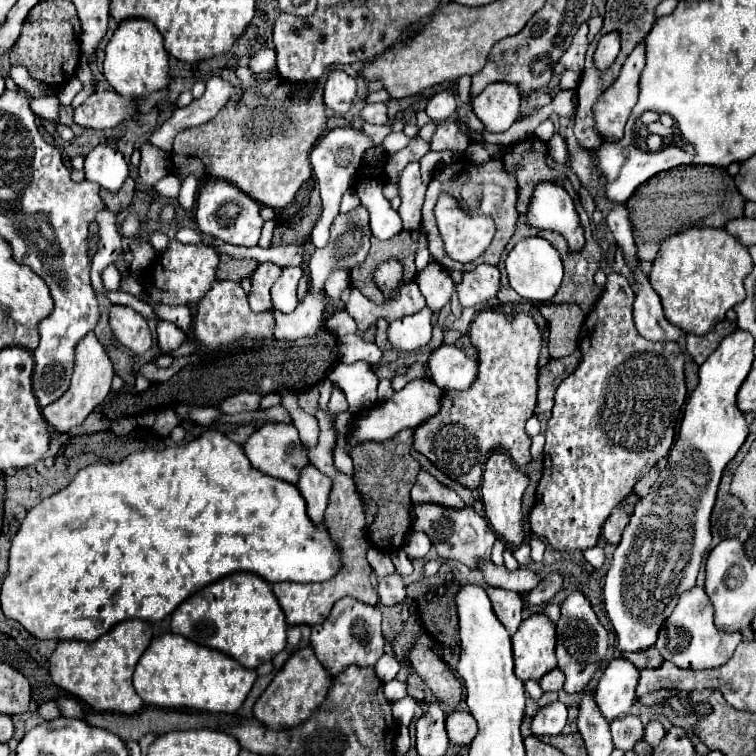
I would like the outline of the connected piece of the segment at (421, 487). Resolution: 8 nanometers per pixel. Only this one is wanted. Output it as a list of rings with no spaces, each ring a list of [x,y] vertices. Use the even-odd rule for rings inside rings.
[[[426,470],[418,474],[418,480],[412,488],[412,502],[414,504],[440,504],[444,508],[464,508],[466,506],[454,490],[442,486]]]

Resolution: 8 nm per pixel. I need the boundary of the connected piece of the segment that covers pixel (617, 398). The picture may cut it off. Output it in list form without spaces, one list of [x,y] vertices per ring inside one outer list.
[[[610,274],[608,276],[608,284],[606,290],[602,294],[602,298],[598,300],[598,304],[594,306],[594,310],[588,314],[584,326],[582,326],[582,334],[584,336],[578,342],[578,350],[582,352],[582,362],[576,368],[576,372],[572,376],[568,376],[566,380],[562,380],[562,384],[556,390],[556,404],[552,408],[552,418],[548,420],[546,426],[546,448],[544,448],[544,472],[542,472],[542,480],[536,488],[536,506],[532,510],[532,524],[530,530],[538,536],[542,536],[552,548],[556,550],[586,550],[596,546],[598,536],[602,532],[602,526],[606,522],[606,518],[610,516],[610,512],[614,510],[616,504],[620,504],[634,488],[634,484],[646,476],[646,472],[664,456],[668,456],[672,444],[674,444],[674,428],[680,416],[680,408],[686,400],[686,386],[684,386],[684,354],[682,348],[676,342],[650,342],[646,338],[642,338],[634,326],[634,318],[632,318],[632,304],[634,304],[634,292],[628,284],[628,280],[620,274]]]

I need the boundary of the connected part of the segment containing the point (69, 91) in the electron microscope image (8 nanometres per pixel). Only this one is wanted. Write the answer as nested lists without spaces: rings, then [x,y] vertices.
[[[74,78],[74,80],[70,80],[64,88],[62,88],[62,92],[60,92],[60,102],[64,104],[64,106],[70,106],[70,102],[74,100],[74,96],[80,92],[84,88],[84,84],[78,80],[78,78]]]

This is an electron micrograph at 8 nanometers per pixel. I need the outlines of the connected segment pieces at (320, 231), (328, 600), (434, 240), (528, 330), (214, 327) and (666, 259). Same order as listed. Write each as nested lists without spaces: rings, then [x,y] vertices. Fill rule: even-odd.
[[[334,128],[330,130],[312,150],[312,168],[320,186],[320,194],[322,194],[322,204],[324,204],[324,212],[322,218],[316,222],[314,230],[312,230],[312,244],[314,248],[324,248],[328,246],[328,238],[330,238],[330,224],[332,220],[338,216],[340,212],[340,202],[344,192],[348,192],[354,184],[354,176],[356,170],[360,166],[362,156],[372,150],[376,144],[360,130],[360,128]]]
[[[320,408],[316,412],[316,418],[320,422],[320,438],[318,438],[318,444],[316,448],[310,452],[310,458],[314,462],[316,468],[320,468],[320,472],[328,474],[332,478],[332,494],[330,494],[330,506],[326,510],[326,526],[328,526],[328,532],[330,532],[330,538],[334,544],[338,544],[338,550],[340,550],[340,560],[342,560],[342,566],[338,570],[338,574],[334,578],[330,578],[328,582],[320,582],[320,584],[290,584],[290,582],[278,582],[272,586],[272,592],[276,594],[282,610],[284,610],[284,616],[286,616],[286,622],[296,626],[296,624],[308,624],[308,626],[314,626],[322,620],[326,620],[326,616],[330,614],[332,606],[336,600],[344,598],[344,596],[350,596],[350,598],[356,598],[364,604],[376,604],[378,602],[378,596],[376,596],[376,590],[372,586],[372,568],[366,560],[366,552],[370,548],[370,540],[368,540],[368,534],[366,534],[366,518],[364,518],[364,510],[362,510],[362,504],[356,496],[356,486],[354,482],[338,472],[334,468],[334,462],[332,462],[332,448],[334,448],[334,442],[336,442],[336,436],[334,436],[334,420],[336,416],[328,416],[324,414]]]
[[[468,160],[454,162],[450,166],[446,166],[442,172],[438,172],[432,178],[432,182],[428,184],[426,200],[424,200],[424,208],[422,208],[422,222],[424,222],[424,226],[430,234],[430,254],[448,270],[462,270],[464,272],[464,270],[474,270],[478,264],[498,264],[506,244],[510,242],[510,238],[514,234],[516,220],[518,220],[518,212],[516,212],[516,178],[514,178],[514,174],[510,174],[504,168],[502,160],[490,160],[486,164],[472,164]],[[442,192],[450,192],[466,208],[466,212],[484,214],[484,216],[490,216],[496,222],[496,234],[494,234],[492,244],[486,248],[486,252],[478,260],[474,260],[470,264],[454,264],[454,260],[446,260],[446,254],[442,252],[442,238],[438,236],[438,230],[434,228],[434,212],[432,212],[434,204],[436,204],[436,198]]]
[[[486,310],[486,312],[480,312],[478,318],[472,322],[470,338],[472,338],[474,348],[478,350],[478,364],[480,364],[478,378],[464,392],[444,392],[440,412],[416,428],[414,450],[424,454],[440,472],[444,472],[454,482],[474,490],[482,482],[482,468],[486,464],[488,454],[494,448],[502,448],[506,454],[512,456],[512,460],[518,466],[526,466],[530,462],[532,440],[526,434],[524,424],[534,414],[534,406],[536,406],[538,356],[540,356],[542,336],[540,336],[536,322],[524,312],[518,312],[514,320],[510,322],[502,312]]]
[[[214,282],[214,288],[196,306],[194,316],[194,340],[204,346],[206,352],[218,352],[226,346],[244,344],[252,346],[264,338],[272,338],[272,312],[256,314],[248,306],[248,296],[236,282]]]
[[[690,228],[666,238],[648,274],[652,288],[662,300],[664,316],[692,334],[706,334],[726,312],[746,298],[744,278],[752,272],[752,258],[724,228]]]

